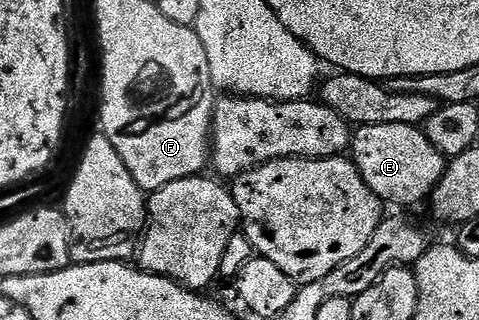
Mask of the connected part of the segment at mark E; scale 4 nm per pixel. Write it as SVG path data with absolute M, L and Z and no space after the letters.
M375 124L359 126L351 134L351 161L363 176L367 188L382 203L413 206L432 195L443 176L447 160L427 140L424 129L407 124Z

